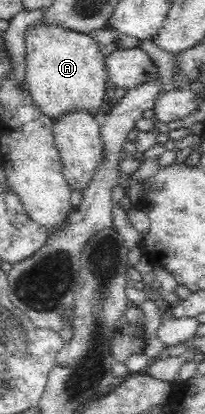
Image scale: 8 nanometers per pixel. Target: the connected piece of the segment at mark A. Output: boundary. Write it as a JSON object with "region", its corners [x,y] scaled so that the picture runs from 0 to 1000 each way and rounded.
{"region":[[[205,43],[146,60],[117,99],[122,205],[205,273],[263,290],[351,263],[415,263],[459,275],[483,268],[512,237],[527,186],[512,133],[439,82],[380,80],[293,60],[234,60]]]}

